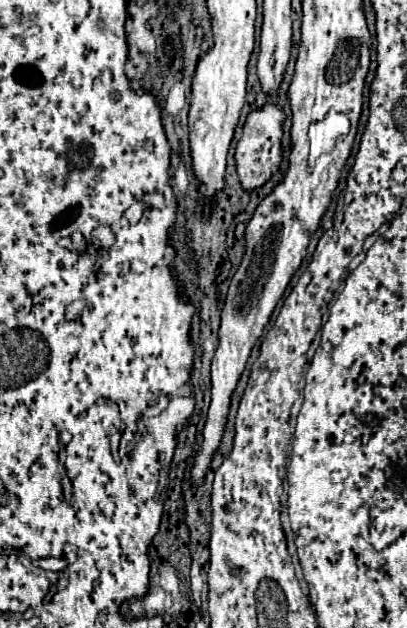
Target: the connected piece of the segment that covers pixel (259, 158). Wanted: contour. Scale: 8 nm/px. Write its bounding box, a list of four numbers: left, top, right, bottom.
[235,103,285,193]

